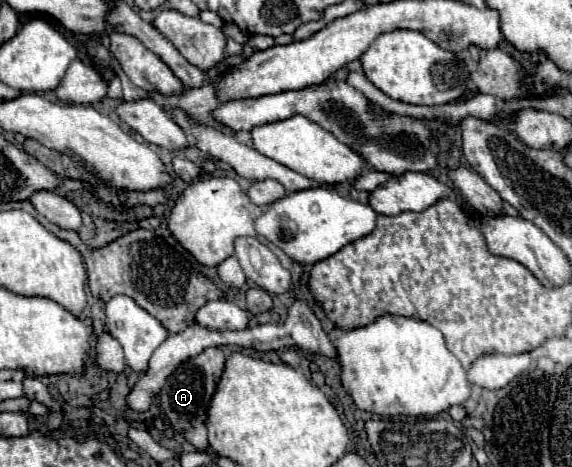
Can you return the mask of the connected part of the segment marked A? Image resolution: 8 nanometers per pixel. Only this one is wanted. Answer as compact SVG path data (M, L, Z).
M210 347L204 349L198 357L188 359L186 363L182 363L164 383L162 391L160 391L160 407L164 411L164 415L168 417L170 425L184 435L184 439L188 443L192 443L196 449L206 449L208 447L208 425L206 425L206 417L208 417L208 407L210 401L216 393L218 381L224 373L224 363L226 357L220 349Z

